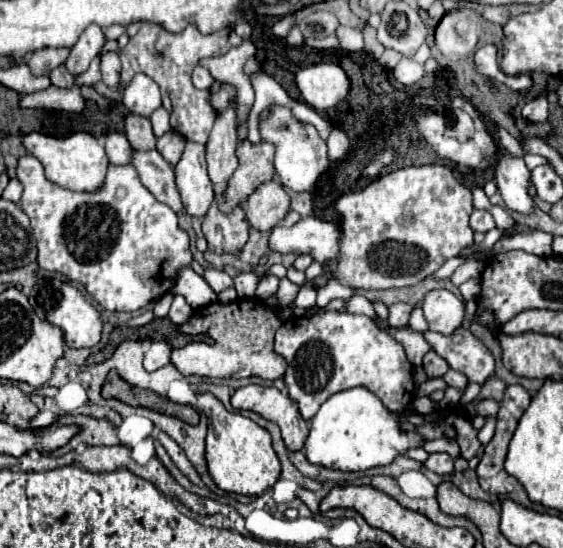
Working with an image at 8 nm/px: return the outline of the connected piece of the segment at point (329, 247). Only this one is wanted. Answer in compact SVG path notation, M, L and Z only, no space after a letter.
M313 216L301 218L291 228L277 224L269 232L267 246L279 254L311 254L317 262L329 264L333 270L333 258L339 252L339 226Z

